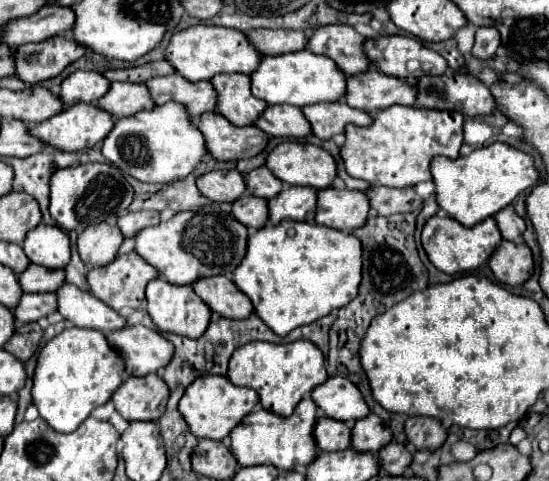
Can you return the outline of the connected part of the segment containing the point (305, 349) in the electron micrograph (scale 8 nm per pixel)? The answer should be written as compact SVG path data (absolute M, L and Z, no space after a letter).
M298 339L294 343L286 345L276 345L276 343L262 343L262 341L252 341L240 349L236 349L228 361L228 375L230 383L238 387L248 387L258 393L260 405L276 413L280 417L290 417L302 395L310 393L316 385L324 383L328 379L326 369L324 369L324 357L320 349L306 341Z

